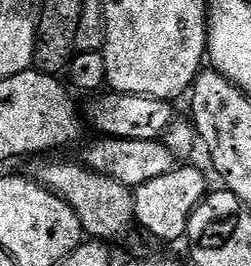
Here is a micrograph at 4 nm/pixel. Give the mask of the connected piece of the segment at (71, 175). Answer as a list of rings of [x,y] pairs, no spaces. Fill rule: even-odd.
[[[42,162],[32,174],[44,189],[52,191],[57,198],[63,198],[73,208],[82,225],[83,235],[94,240],[107,240],[106,238],[118,238],[121,234],[128,233],[130,226],[135,225],[131,187],[74,162]]]

